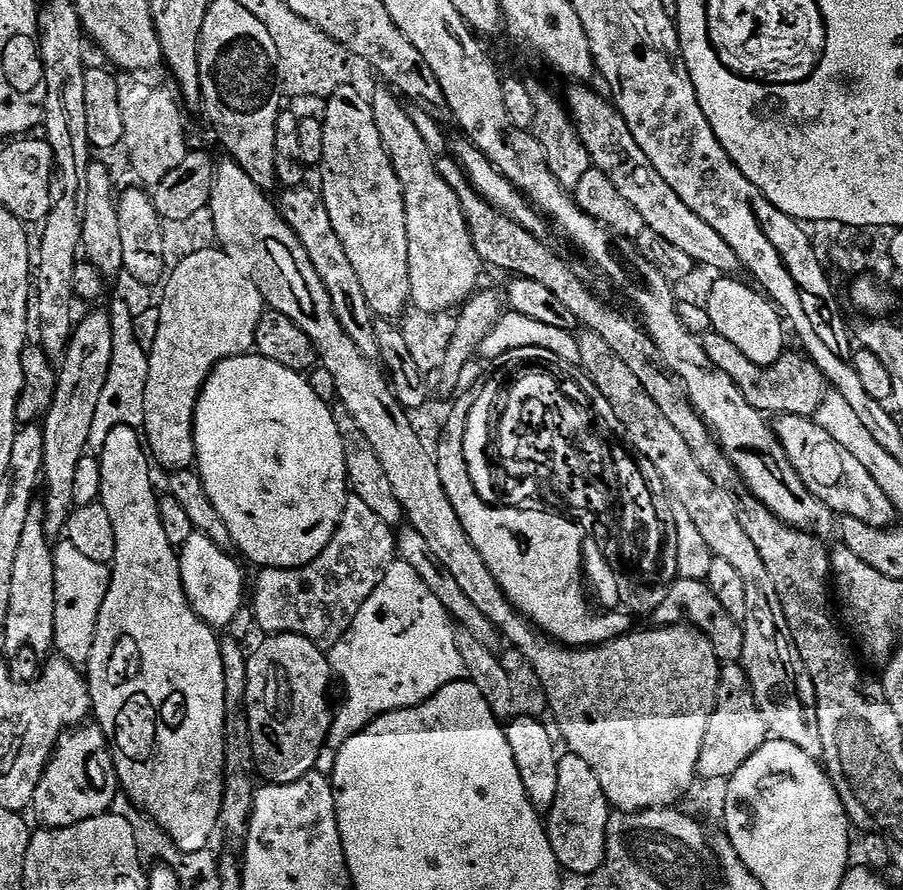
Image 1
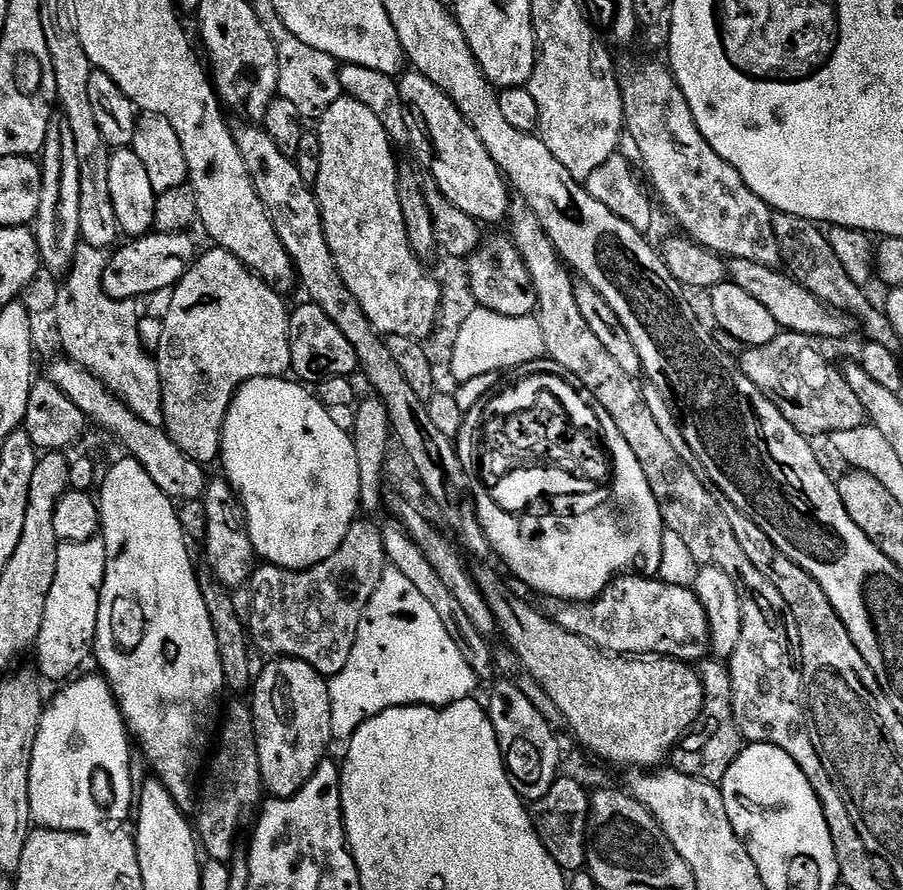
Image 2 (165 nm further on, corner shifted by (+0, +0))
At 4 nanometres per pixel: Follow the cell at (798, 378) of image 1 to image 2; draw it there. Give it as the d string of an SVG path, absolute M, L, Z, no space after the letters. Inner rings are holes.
M780 330L777 336L765 345L745 347L740 356L739 371L743 372L758 390L782 413L800 433L809 438L827 437L841 428L863 428L866 424L866 413L862 402L858 402L858 394L850 390L843 371L839 367L828 364L828 360L815 348L813 337L803 336L797 332Z

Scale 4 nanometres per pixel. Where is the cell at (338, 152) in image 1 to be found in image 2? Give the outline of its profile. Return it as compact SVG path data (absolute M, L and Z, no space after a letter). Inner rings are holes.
M351 98L335 100L322 113L320 120L320 169L316 172L314 191L320 204L320 217L324 223L326 242L334 254L342 282L362 306L366 318L385 337L409 336L420 340L431 336L440 316L441 285L435 275L423 268L421 257L408 241L408 224L402 214L398 163L392 157L392 144L388 141L389 129L376 117L374 110L362 106Z

